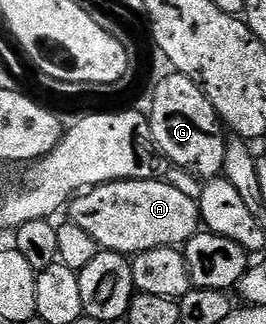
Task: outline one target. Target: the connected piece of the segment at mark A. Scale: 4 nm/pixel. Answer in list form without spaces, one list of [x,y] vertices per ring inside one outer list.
[[[162,178],[96,184],[69,201],[69,212],[69,223],[92,234],[99,249],[123,254],[184,246],[202,224],[198,201],[188,198],[184,190],[176,190],[174,184]]]

